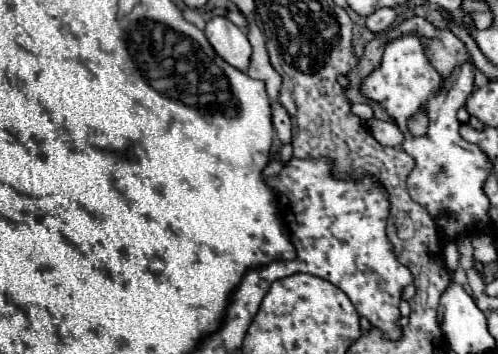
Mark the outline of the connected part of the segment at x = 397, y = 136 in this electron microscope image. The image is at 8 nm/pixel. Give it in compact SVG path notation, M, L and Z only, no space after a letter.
M369 120L367 122L373 138L383 144L383 146L399 146L403 142L403 134L401 130L397 128L397 124L391 124L391 122L383 122L383 120Z

